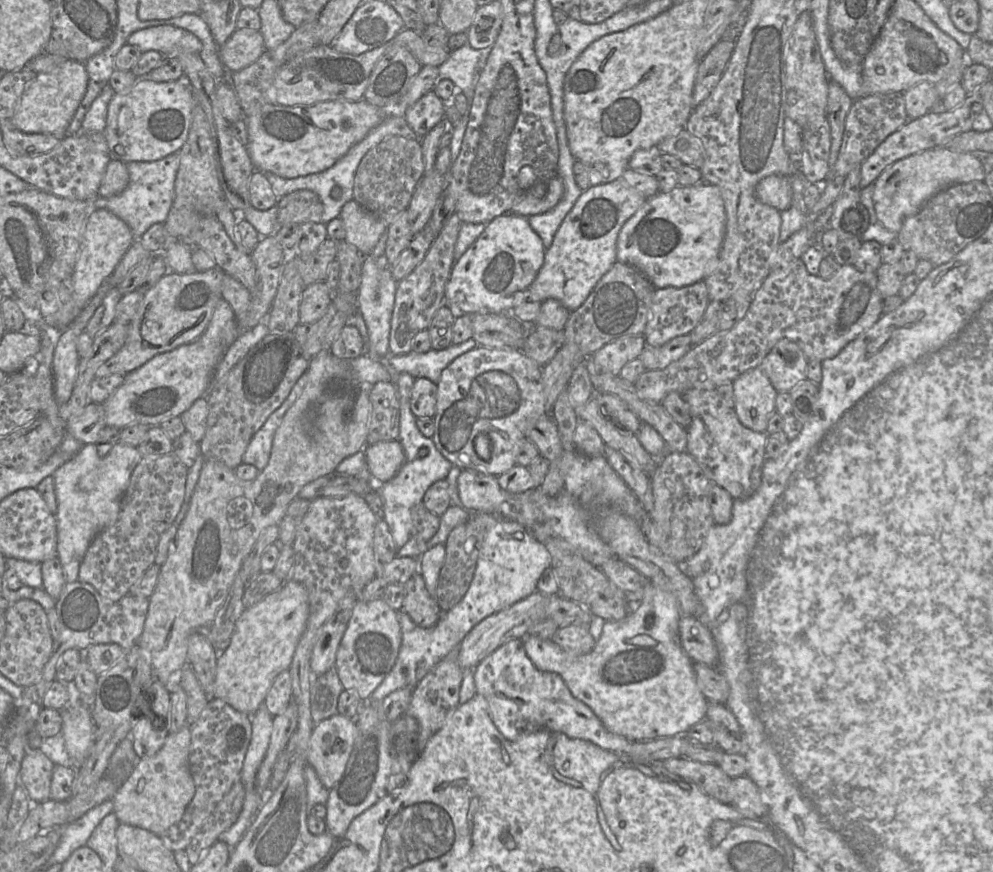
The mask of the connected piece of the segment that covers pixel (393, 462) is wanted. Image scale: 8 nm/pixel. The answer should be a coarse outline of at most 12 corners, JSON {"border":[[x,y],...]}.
{"border":[[398,439],[363,451],[376,483],[391,480],[406,461]]}

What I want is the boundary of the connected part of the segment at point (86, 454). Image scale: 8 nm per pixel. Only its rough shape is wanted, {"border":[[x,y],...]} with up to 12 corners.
{"border":[[85,444],[52,474],[57,557],[75,582],[143,457]]}

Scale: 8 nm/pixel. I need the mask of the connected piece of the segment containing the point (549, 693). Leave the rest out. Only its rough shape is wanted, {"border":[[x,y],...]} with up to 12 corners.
{"border":[[523,640],[473,671],[507,740],[549,730],[629,754]]}

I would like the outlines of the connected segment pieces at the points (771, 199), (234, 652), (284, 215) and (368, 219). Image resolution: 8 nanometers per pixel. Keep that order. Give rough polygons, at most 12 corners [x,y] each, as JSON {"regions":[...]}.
{"regions":[[[763,178],[755,186],[757,199],[778,211],[792,202],[790,179]],[[288,579],[235,621],[214,698],[253,715],[309,618]],[[308,189],[278,198],[279,225],[321,222],[323,204]],[[354,199],[339,217],[345,241],[364,257],[388,229]]]}

